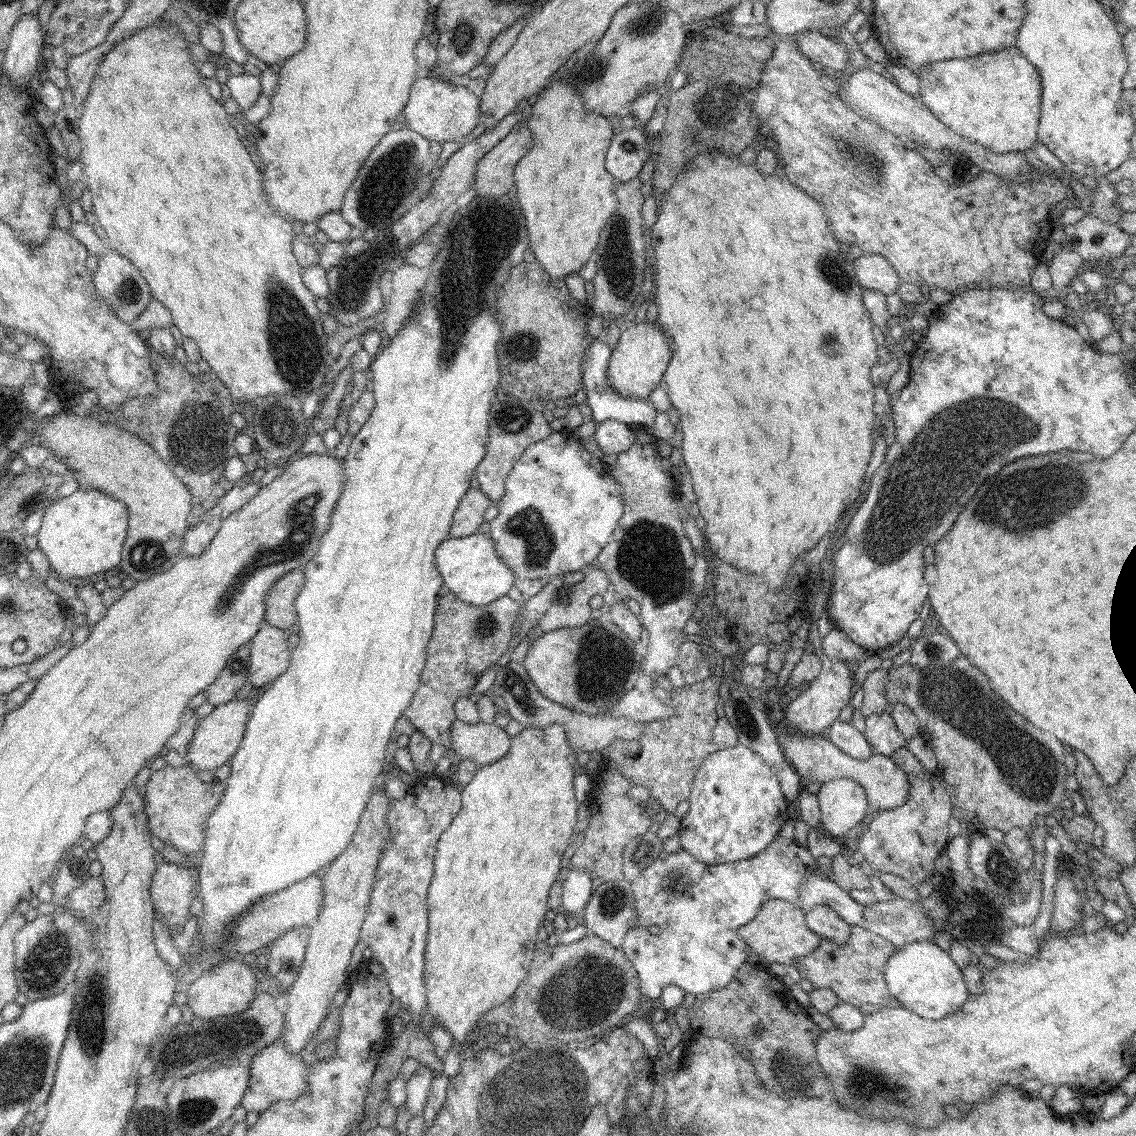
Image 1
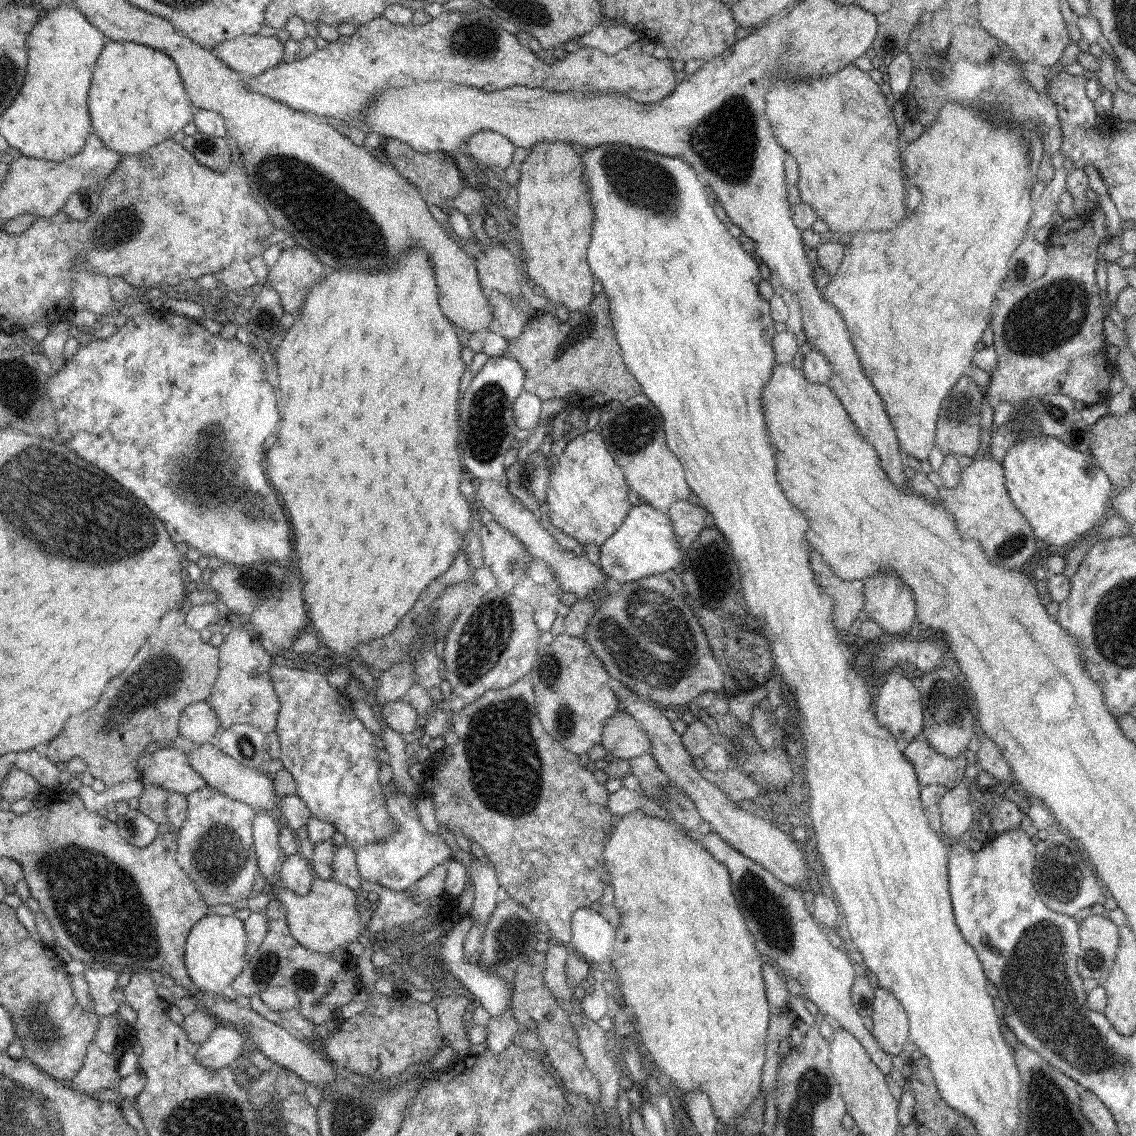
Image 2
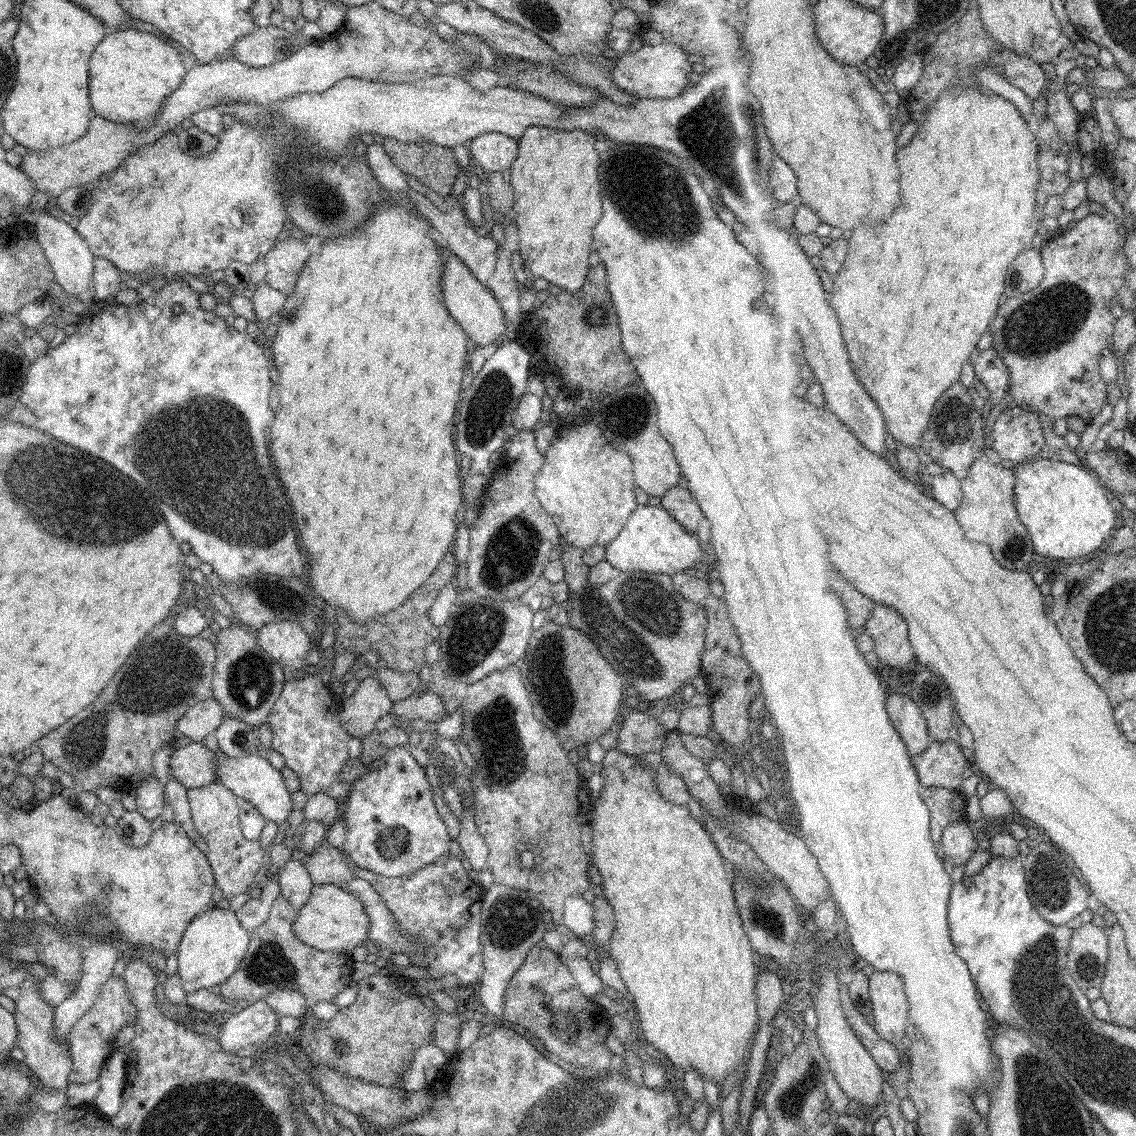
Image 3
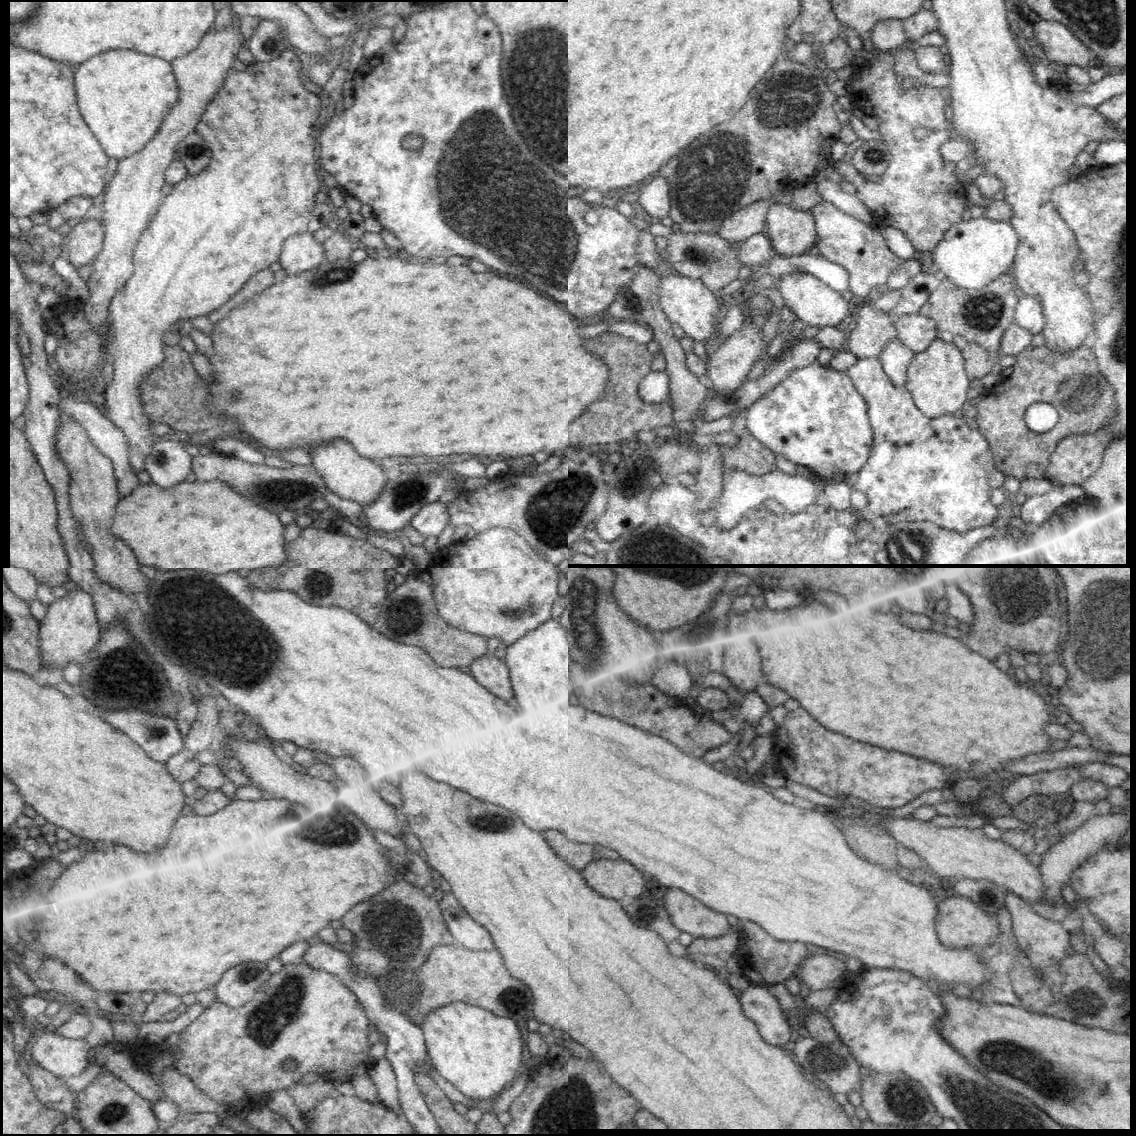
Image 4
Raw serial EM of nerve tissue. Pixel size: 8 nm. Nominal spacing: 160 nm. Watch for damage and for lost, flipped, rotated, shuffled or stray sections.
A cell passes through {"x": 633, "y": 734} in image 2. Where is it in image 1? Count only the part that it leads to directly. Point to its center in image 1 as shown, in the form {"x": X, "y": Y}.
{"x": 481, "y": 743}

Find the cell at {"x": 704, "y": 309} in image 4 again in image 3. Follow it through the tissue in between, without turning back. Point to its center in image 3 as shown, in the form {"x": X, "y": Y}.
{"x": 285, "y": 642}

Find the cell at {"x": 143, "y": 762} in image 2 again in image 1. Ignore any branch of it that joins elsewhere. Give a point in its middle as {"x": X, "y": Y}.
{"x": 886, "y": 785}

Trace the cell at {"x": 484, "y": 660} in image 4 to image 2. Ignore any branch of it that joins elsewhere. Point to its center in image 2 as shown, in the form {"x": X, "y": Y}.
{"x": 686, "y": 519}

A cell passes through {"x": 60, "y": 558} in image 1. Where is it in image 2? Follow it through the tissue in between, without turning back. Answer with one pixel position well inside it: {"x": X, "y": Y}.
{"x": 1062, "y": 492}

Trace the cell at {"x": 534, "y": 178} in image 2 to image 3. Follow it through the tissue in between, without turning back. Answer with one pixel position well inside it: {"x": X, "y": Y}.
{"x": 554, "y": 179}

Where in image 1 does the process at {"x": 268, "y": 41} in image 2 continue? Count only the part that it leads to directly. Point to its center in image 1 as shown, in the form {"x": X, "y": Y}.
{"x": 816, "y": 46}

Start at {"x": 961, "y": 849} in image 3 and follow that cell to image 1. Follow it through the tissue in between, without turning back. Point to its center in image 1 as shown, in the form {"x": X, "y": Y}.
{"x": 172, "y": 890}

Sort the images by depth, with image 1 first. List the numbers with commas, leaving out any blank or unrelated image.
1, 4, 3, 2

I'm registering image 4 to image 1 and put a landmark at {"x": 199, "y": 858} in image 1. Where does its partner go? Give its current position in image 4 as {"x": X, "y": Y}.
{"x": 822, "y": 943}

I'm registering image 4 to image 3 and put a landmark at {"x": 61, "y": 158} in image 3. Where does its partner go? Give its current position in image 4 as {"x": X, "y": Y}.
{"x": 218, "y": 32}

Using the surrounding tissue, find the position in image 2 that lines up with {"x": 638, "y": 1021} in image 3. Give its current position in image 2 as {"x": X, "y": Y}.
{"x": 640, "y": 1028}

